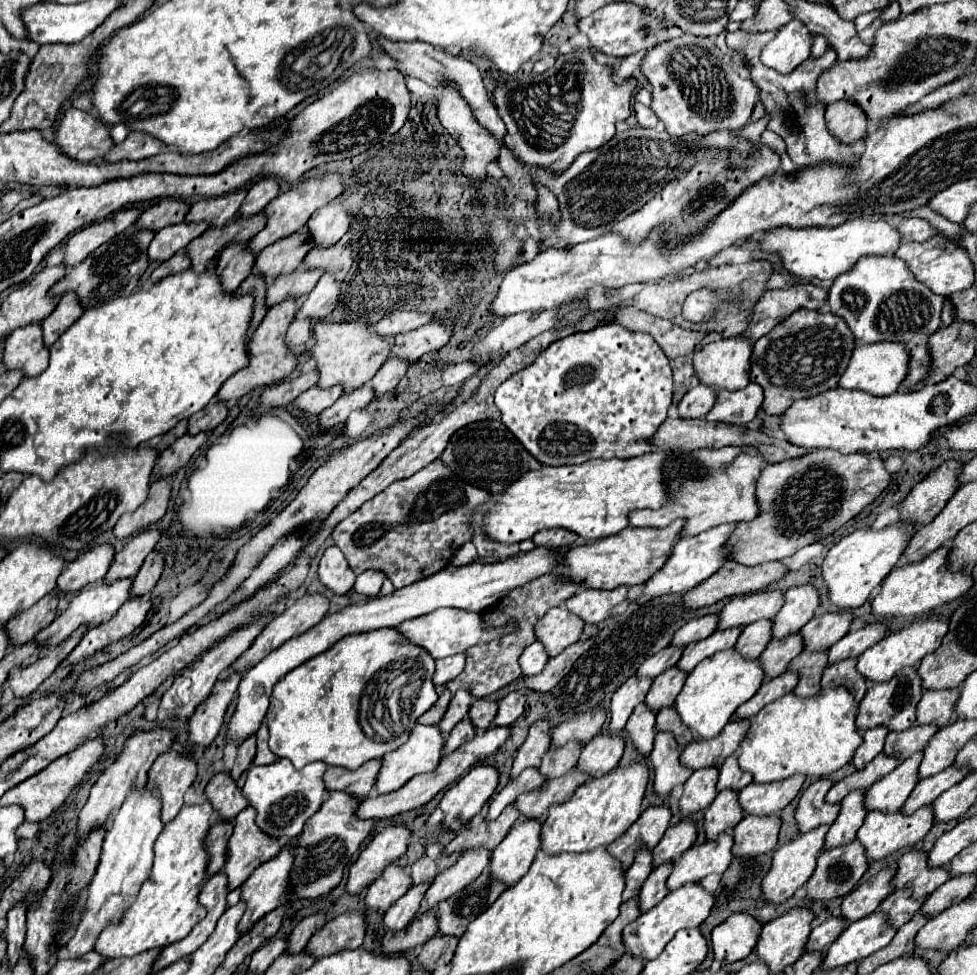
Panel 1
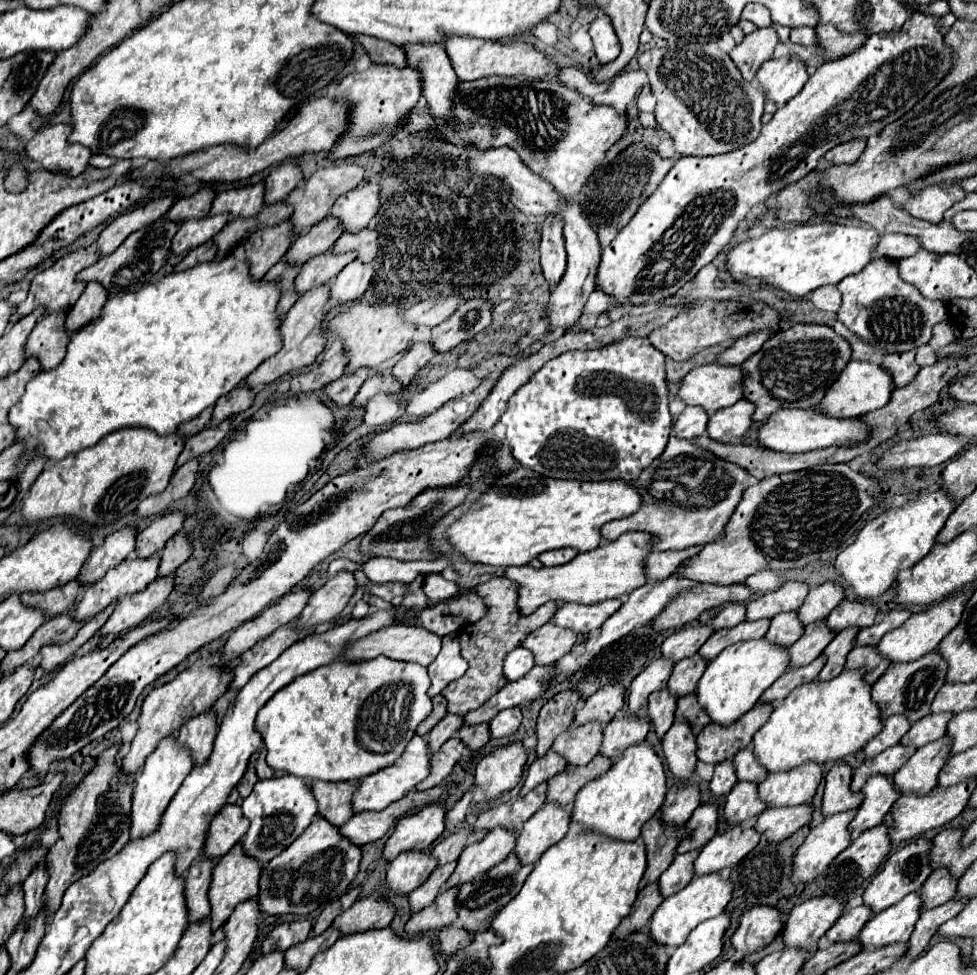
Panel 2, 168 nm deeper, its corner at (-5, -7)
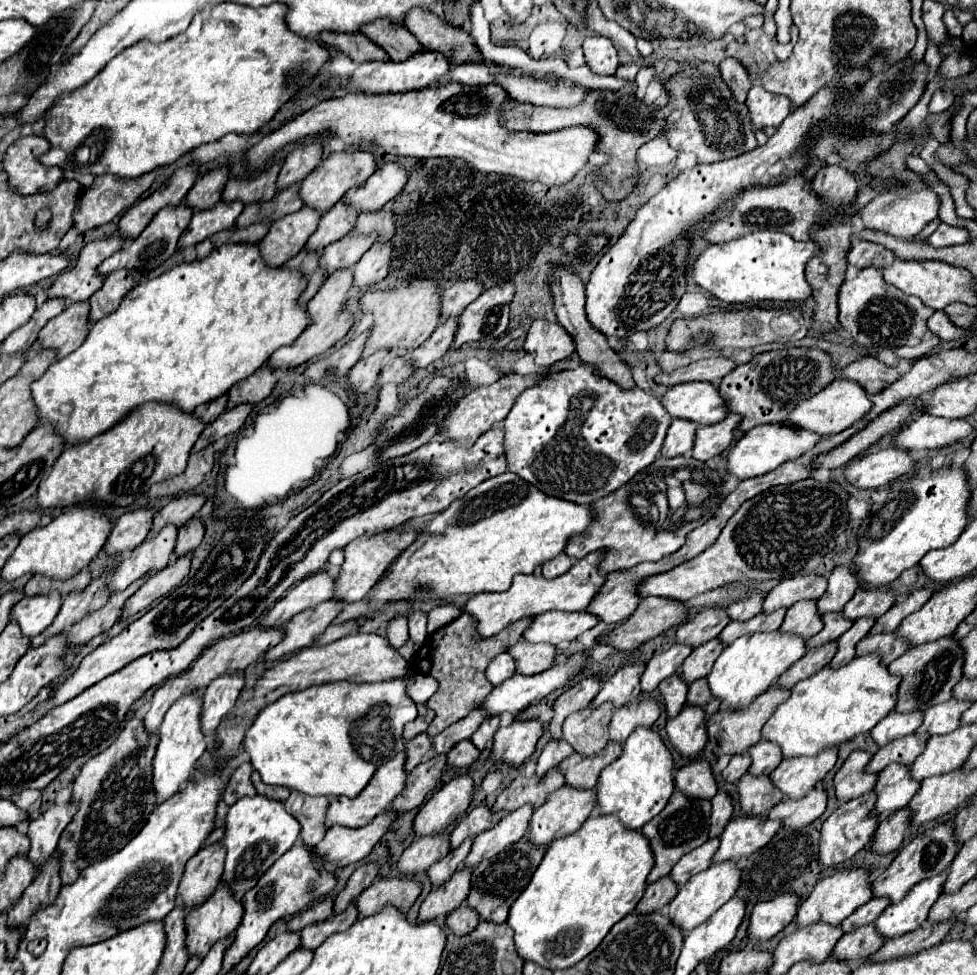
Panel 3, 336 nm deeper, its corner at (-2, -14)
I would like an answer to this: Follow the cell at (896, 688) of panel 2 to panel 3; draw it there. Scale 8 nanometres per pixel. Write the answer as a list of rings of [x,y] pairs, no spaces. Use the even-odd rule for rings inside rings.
[[[941,638],[917,648],[907,650],[903,656],[889,664],[889,672],[901,676],[897,690],[897,712],[925,712],[927,708],[947,702],[953,686],[961,680],[961,648],[953,644],[953,638]]]

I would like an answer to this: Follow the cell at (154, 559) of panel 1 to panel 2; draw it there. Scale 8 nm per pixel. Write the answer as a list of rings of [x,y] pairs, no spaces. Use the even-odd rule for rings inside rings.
[[[184,531],[176,533],[174,537],[168,539],[168,543],[162,551],[162,561],[160,561],[158,575],[164,577],[164,575],[174,573],[178,569],[178,565],[182,565],[190,555],[192,555],[192,543],[188,541],[186,533]]]

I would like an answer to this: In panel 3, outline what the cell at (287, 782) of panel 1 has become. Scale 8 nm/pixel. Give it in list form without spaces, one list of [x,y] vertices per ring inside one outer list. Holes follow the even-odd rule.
[[[259,794],[253,798],[237,800],[227,814],[225,826],[227,826],[227,834],[223,842],[227,846],[227,858],[225,858],[223,880],[229,882],[237,898],[241,898],[247,890],[251,890],[261,878],[261,874],[289,848],[295,846],[301,834],[299,820],[289,812],[285,812],[281,800],[271,800]]]

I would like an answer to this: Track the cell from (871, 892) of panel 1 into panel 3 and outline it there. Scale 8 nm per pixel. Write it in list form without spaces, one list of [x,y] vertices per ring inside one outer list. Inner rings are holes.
[[[939,824],[939,826],[931,828],[931,830],[925,830],[923,834],[913,838],[905,848],[899,850],[899,854],[895,856],[891,866],[887,870],[883,870],[875,878],[875,882],[871,884],[871,892],[877,898],[889,898],[891,904],[897,904],[897,902],[901,902],[905,898],[905,894],[917,882],[945,872],[947,866],[953,862],[955,854],[957,854],[957,848],[953,844],[953,828],[949,828],[949,824]]]

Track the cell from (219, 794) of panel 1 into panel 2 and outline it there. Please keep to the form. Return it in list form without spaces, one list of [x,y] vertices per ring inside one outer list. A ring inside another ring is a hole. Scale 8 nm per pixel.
[[[224,805],[224,809],[214,817],[210,833],[204,847],[204,857],[220,859],[224,857],[246,833],[250,821],[242,815],[238,805]]]

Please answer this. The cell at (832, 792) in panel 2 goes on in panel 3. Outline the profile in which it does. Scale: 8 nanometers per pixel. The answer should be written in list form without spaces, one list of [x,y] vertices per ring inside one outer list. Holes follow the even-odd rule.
[[[857,750],[837,770],[837,774],[833,778],[833,786],[835,786],[835,796],[839,802],[849,802],[875,788],[877,774],[865,774],[865,766],[867,766],[869,758],[871,758],[871,754]]]

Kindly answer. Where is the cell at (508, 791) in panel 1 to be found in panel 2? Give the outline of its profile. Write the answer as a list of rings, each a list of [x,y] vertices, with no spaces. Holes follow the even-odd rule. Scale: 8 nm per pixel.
[[[550,749],[544,757],[538,757],[538,759],[530,765],[520,795],[526,795],[526,793],[532,791],[536,785],[540,785],[540,783],[544,783],[544,781],[550,781],[554,775],[558,775],[560,771],[564,771],[564,767],[566,767],[566,761],[560,757],[560,753],[556,753],[556,751]]]

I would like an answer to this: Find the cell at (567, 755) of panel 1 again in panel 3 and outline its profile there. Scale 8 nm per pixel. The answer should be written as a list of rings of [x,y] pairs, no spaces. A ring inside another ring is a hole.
[[[603,704],[597,710],[585,708],[563,722],[563,740],[573,746],[577,754],[593,756],[609,742],[607,724],[613,716],[613,706]]]

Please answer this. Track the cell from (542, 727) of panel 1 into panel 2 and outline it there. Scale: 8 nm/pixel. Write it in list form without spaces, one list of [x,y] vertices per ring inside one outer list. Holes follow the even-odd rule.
[[[570,689],[570,691],[562,691],[562,693],[554,695],[540,709],[540,717],[538,717],[538,725],[536,725],[536,733],[538,733],[536,753],[538,753],[538,757],[546,755],[548,749],[552,747],[554,739],[572,725],[574,709],[576,709],[578,701],[580,701],[580,693]]]

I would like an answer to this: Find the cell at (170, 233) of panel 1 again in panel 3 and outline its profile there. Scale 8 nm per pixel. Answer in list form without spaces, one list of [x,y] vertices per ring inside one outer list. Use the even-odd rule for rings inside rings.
[[[233,202],[233,204],[217,204],[217,208],[211,208],[211,210],[203,210],[203,212],[195,212],[187,230],[181,234],[179,242],[177,242],[177,248],[183,250],[187,246],[195,246],[199,242],[203,242],[205,238],[217,234],[217,232],[223,232],[223,230],[229,230],[237,216],[241,214],[245,206],[241,202]]]

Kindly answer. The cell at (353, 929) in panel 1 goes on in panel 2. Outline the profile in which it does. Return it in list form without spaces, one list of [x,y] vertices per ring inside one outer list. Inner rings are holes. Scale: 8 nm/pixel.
[[[362,897],[350,909],[340,913],[334,921],[342,933],[358,933],[368,929],[382,929],[392,923],[396,909],[390,901],[378,897]]]

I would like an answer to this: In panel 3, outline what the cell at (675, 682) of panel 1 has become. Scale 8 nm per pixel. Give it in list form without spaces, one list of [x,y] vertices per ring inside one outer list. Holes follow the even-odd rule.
[[[711,640],[709,644],[701,644],[697,646],[681,664],[681,672],[679,678],[685,680],[685,684],[693,684],[695,680],[707,678],[707,674],[711,672],[717,656],[721,654],[723,644],[719,640]]]

